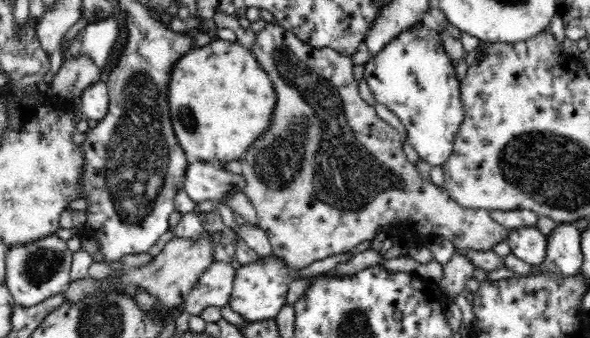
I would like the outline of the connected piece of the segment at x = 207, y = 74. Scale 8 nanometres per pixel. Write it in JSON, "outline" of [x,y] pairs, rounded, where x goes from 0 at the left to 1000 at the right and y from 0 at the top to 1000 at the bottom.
{"outline":[[[364,118],[315,157],[298,192],[288,240],[288,346],[297,402],[308,432],[322,485],[332,476],[373,482],[403,476],[427,441],[437,411],[458,382],[468,272],[451,204],[434,178],[434,166],[412,136],[386,118]]]}

